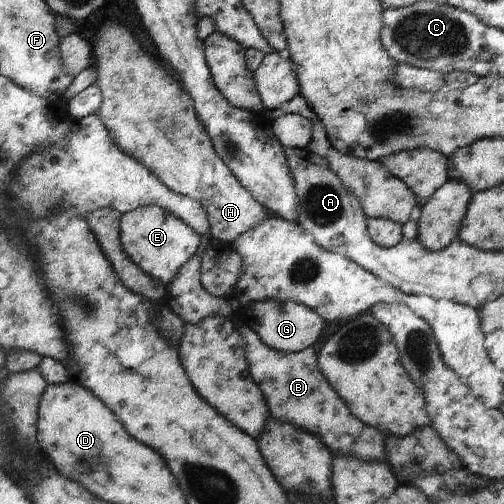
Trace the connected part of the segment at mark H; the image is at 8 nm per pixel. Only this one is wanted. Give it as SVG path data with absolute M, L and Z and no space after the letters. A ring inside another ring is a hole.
M105 14L102 18L102 24L96 32L96 40L92 45L93 47L93 60L95 64L92 66L97 74L97 79L95 84L98 85L98 88L102 93L102 102L97 115L100 117L100 120L104 123L104 126L107 128L110 133L111 139L115 142L115 145L121 150L124 151L127 155L133 156L136 160L139 160L148 170L153 171L153 173L158 177L158 180L162 184L165 184L171 191L180 193L181 195L190 197L194 199L197 203L200 203L207 212L207 217L209 220L209 233L219 241L223 243L228 243L232 245L234 240L237 239L237 236L244 234L246 231L249 231L250 228L260 224L266 217L270 216L270 213L266 210L265 206L262 206L257 200L253 199L252 194L246 190L240 184L240 181L232 174L232 171L224 164L224 161L217 155L217 152L212 146L212 141L204 128L204 125L198 120L196 116L196 111L194 108L194 103L192 102L192 97L182 90L178 86L178 82L158 64L158 60L154 60L150 54L146 54L142 49L140 43L128 32L124 27L117 25L114 21L111 21L109 14Z

